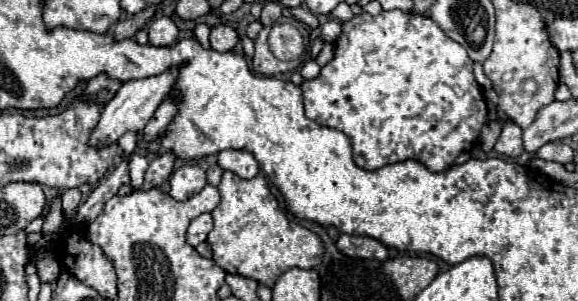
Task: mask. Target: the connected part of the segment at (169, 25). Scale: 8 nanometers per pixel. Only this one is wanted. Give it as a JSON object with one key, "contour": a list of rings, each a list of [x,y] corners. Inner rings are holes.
{"contour":[[[170,17],[156,19],[148,29],[148,39],[150,39],[150,45],[154,45],[154,47],[172,45],[172,43],[176,43],[176,37],[178,37],[178,27],[174,25],[174,21]]]}

